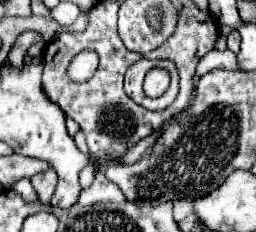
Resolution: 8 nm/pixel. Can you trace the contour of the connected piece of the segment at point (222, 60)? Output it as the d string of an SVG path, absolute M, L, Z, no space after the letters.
M212 49L210 53L206 53L198 67L196 67L196 77L202 77L206 71L210 69L216 69L216 67L224 67L224 69L240 69L238 67L238 61L236 61L236 55L232 51L216 51Z

